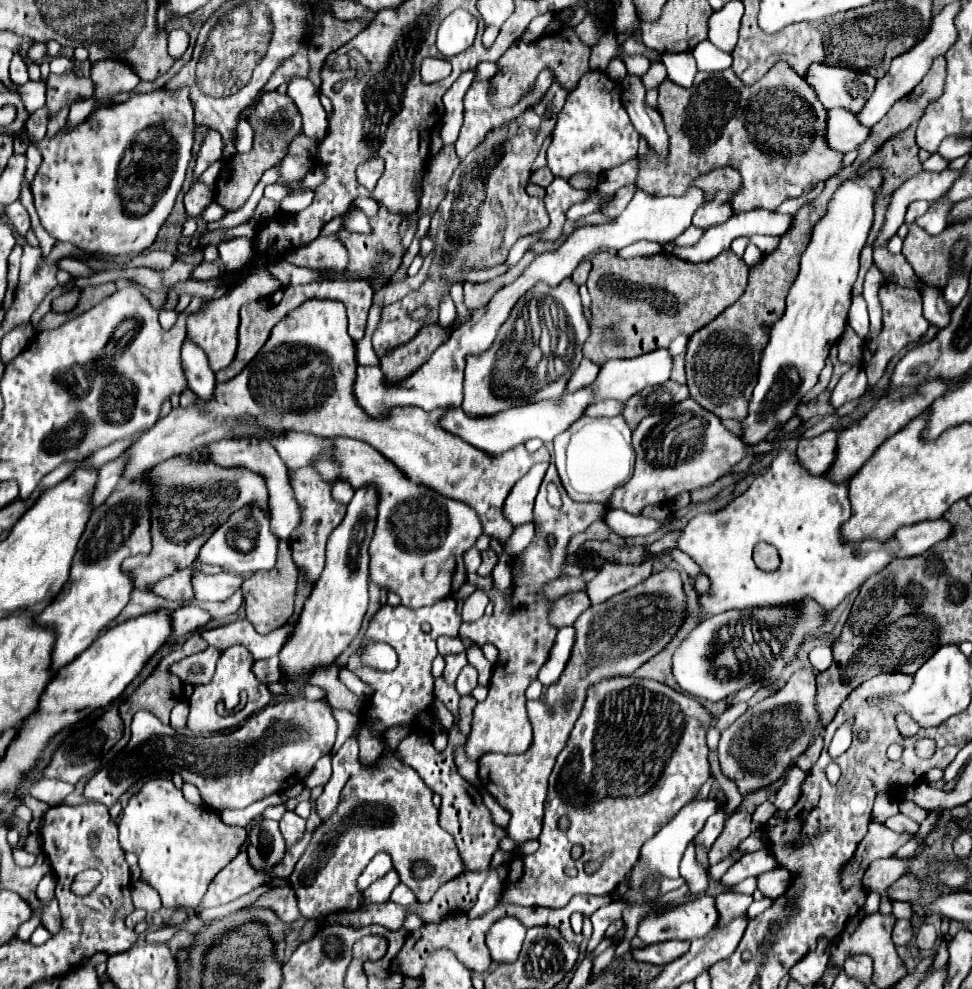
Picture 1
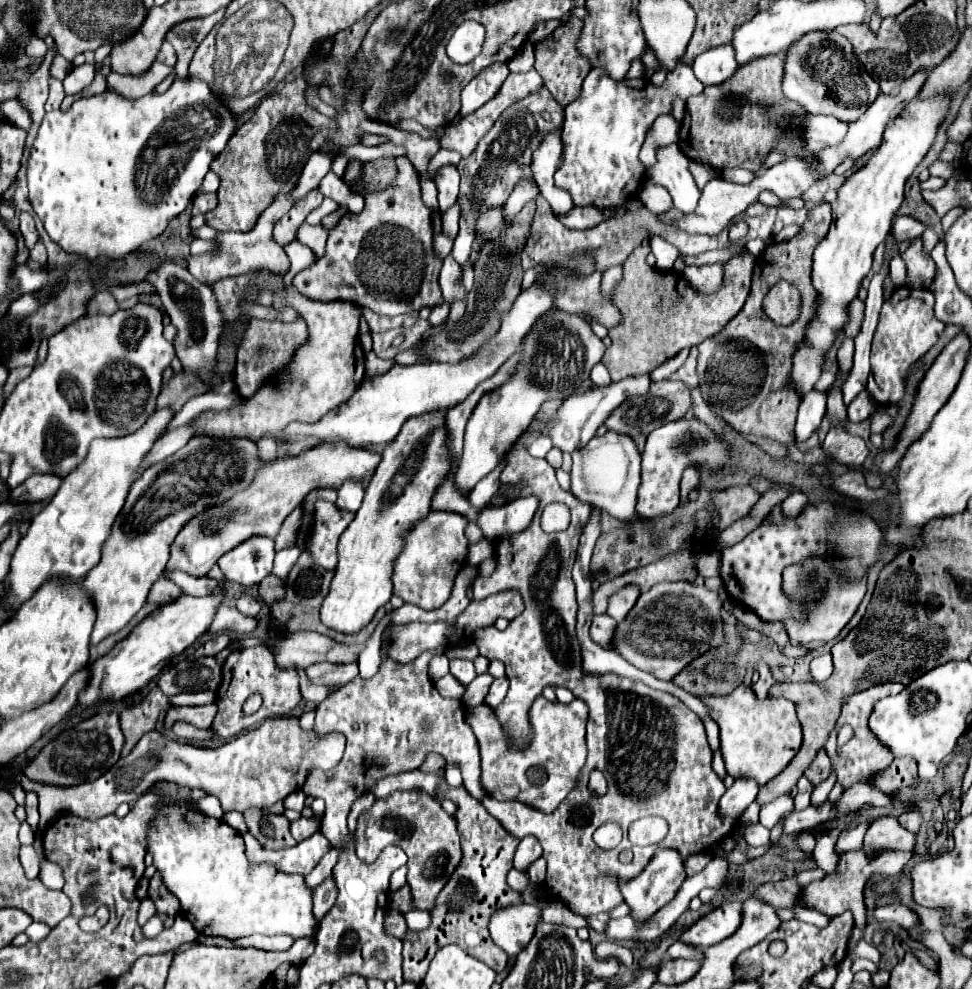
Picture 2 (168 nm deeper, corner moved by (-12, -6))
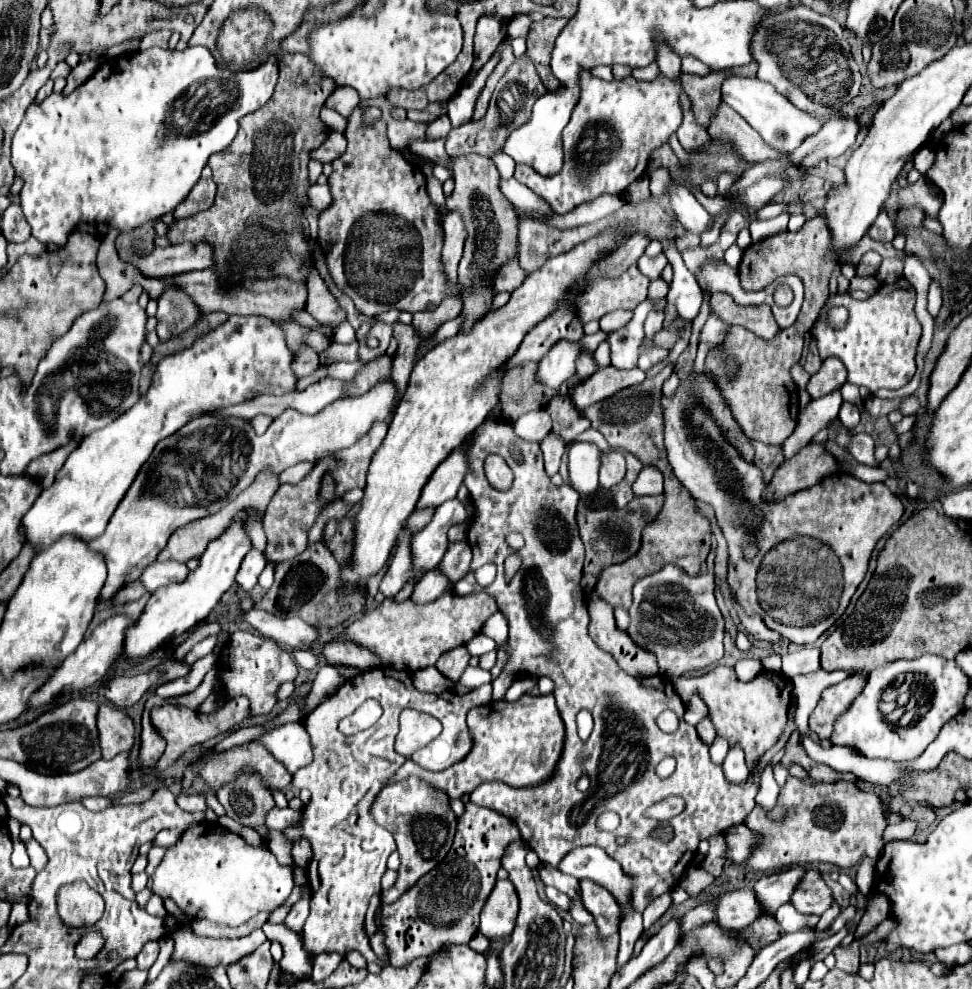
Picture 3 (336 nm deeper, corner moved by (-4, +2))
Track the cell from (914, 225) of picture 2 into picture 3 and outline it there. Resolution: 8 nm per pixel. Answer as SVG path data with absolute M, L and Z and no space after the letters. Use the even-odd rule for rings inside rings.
M882 211L882 213L876 217L876 221L874 221L874 223L870 225L870 229L868 229L868 235L870 235L874 241L882 241L882 243L888 243L888 241L894 239L894 235L896 235L894 223L892 223L892 219L888 217L886 211Z

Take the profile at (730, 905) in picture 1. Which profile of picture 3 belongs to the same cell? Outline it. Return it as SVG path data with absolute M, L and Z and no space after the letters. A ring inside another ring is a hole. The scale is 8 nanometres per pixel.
M814 869L808 871L808 877L804 877L804 881L800 883L800 889L792 893L792 905L800 913L822 915L832 903L834 903L834 897L832 897L830 887L824 883L820 873Z

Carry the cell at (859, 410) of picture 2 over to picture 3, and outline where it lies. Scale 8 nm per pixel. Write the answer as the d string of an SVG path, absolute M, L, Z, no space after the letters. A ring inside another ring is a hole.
M842 403L838 419L840 419L842 427L850 431L850 429L854 429L860 423L860 411L858 411L858 407L854 403Z

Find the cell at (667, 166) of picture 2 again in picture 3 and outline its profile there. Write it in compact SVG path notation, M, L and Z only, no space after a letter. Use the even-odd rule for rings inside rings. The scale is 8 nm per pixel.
M672 187L670 199L676 217L686 231L702 235L712 225L714 217L696 201L696 197L686 187Z

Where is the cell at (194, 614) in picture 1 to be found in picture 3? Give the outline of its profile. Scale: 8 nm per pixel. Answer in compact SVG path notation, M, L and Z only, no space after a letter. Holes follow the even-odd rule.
M250 609L244 613L244 619L266 639L274 639L276 643L288 645L292 649L314 645L320 639L320 633L298 617L276 617L260 609Z

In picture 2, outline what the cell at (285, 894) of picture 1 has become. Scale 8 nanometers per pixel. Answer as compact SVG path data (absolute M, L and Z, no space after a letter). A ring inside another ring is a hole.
M180 799L180 801L174 801L174 803L168 803L164 805L162 809L158 809L156 817L148 823L148 833L146 833L146 841L148 841L148 853L152 853L152 859L154 859L154 867L162 873L162 881L164 885L168 887L168 891L172 891L178 901L180 901L180 907L182 907L182 915L194 925L196 931L200 931L202 935L220 935L220 937L228 937L228 939L240 939L240 937L250 937L254 933L262 933L262 935L290 935L290 937L312 937L316 933L316 927L318 927L318 919L314 917L312 913L312 893L310 889L304 885L304 877L300 875L286 875L282 871L276 871L274 867L268 867L268 865L262 865L262 867L250 867L246 855L244 855L244 839L242 835L232 829L228 823L224 823L222 819L216 819L216 817L210 817L202 811L196 811L186 799Z

